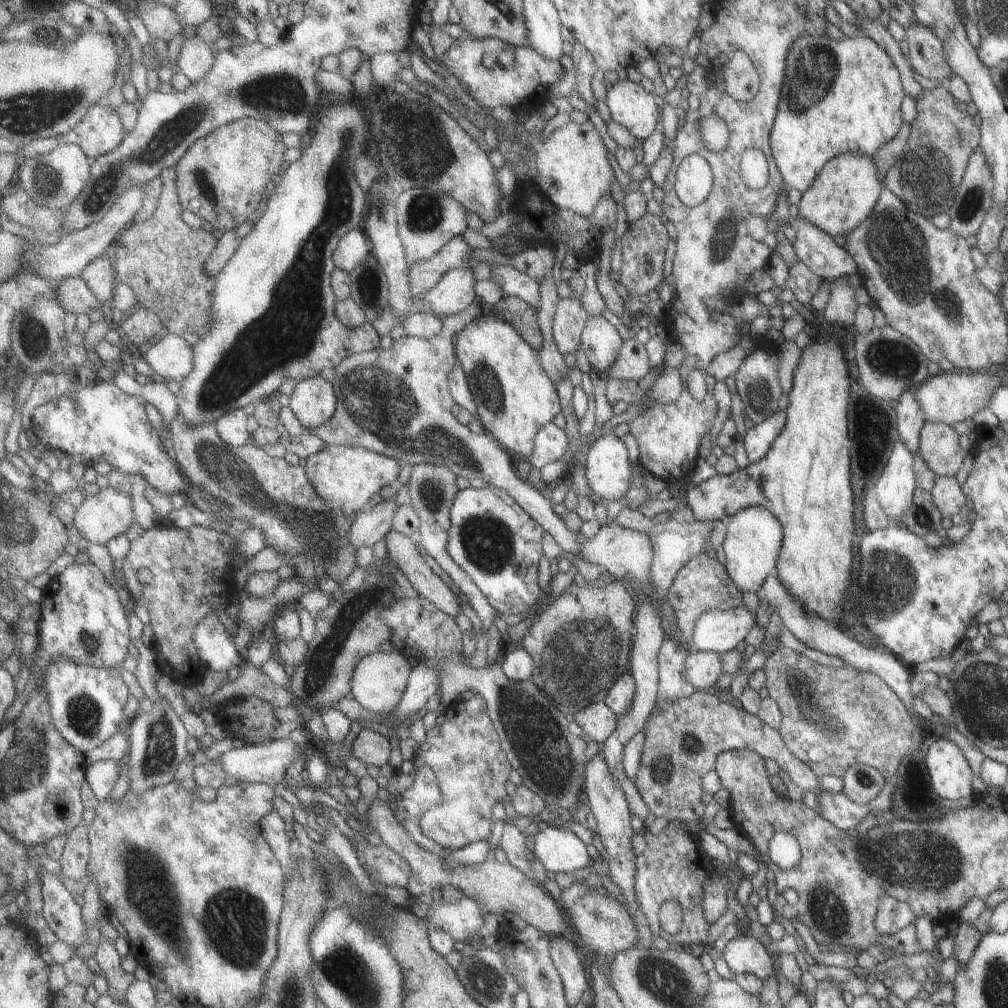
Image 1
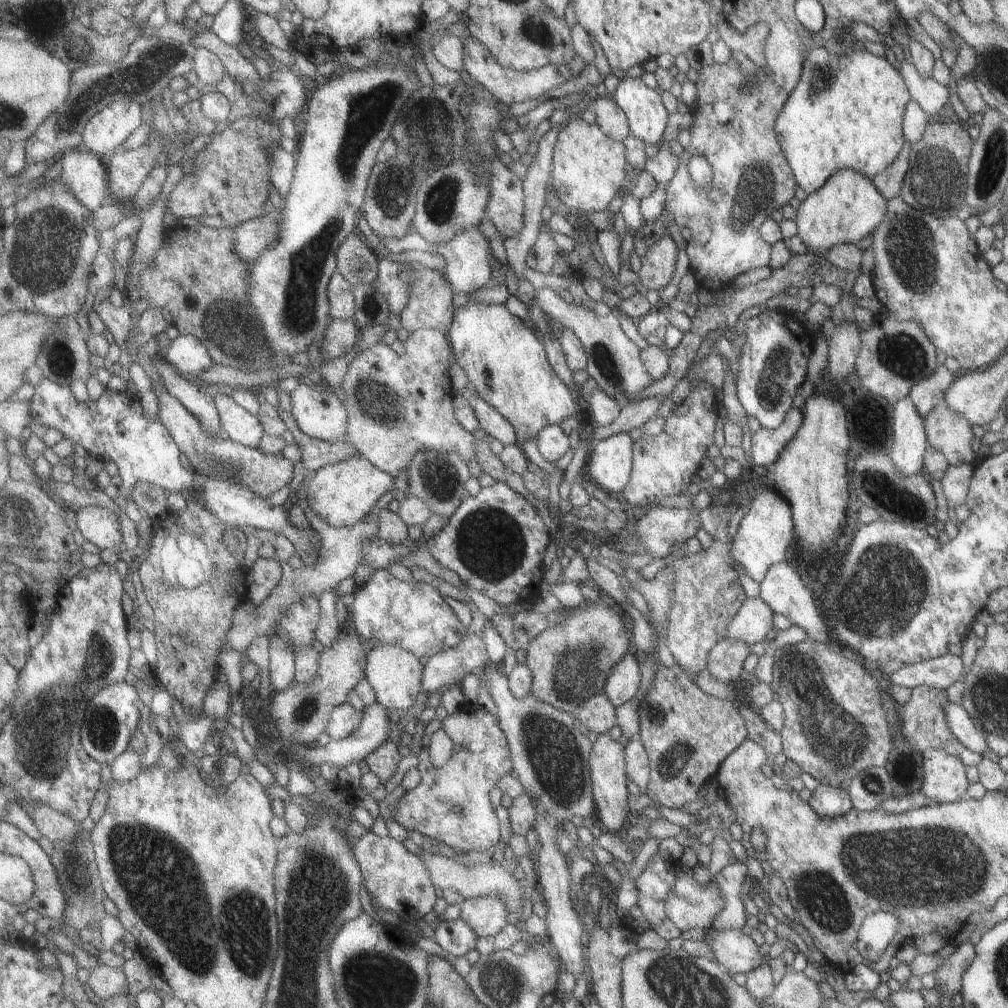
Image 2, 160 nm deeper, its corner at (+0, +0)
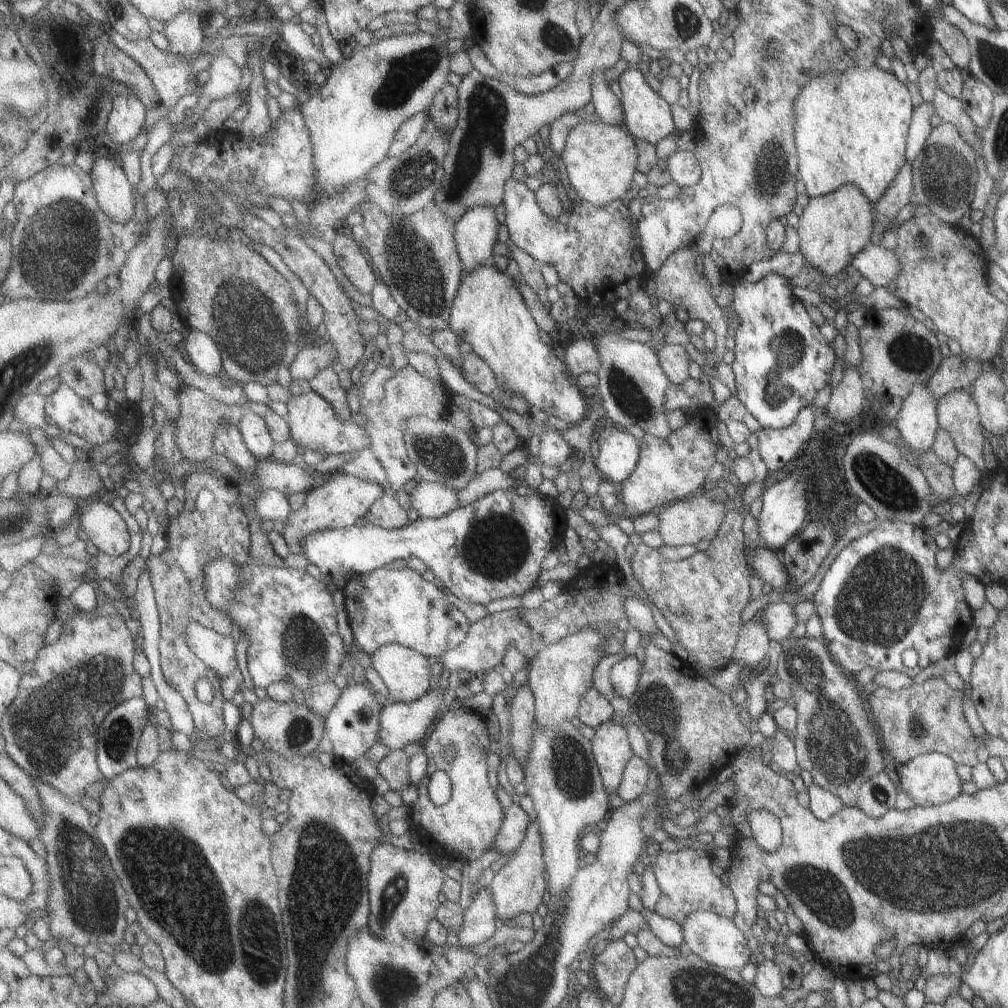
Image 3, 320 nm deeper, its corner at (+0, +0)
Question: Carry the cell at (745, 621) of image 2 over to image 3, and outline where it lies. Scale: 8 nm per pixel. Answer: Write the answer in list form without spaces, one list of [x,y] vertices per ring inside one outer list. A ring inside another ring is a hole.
[[[783,601],[766,604],[754,616],[757,616],[759,612],[761,612],[761,626],[769,640],[779,642],[789,638],[791,630],[798,622],[793,614],[793,605]]]

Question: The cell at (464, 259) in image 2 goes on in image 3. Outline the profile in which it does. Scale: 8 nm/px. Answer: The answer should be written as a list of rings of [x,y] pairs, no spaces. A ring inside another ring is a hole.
[[[481,206],[469,210],[455,226],[455,244],[464,274],[483,268],[491,260],[501,225],[493,206]]]

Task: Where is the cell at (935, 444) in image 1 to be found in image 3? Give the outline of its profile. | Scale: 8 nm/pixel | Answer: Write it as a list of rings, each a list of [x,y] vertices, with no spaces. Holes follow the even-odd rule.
[[[967,387],[947,392],[937,400],[936,422],[938,428],[954,443],[957,454],[969,458],[984,472],[981,450],[986,433],[981,427],[976,405]]]

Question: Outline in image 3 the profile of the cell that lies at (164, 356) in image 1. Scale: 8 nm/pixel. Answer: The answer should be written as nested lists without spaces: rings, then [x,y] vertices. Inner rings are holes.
[[[193,331],[181,342],[181,350],[199,373],[220,375],[224,371],[224,361],[220,345],[208,333]]]

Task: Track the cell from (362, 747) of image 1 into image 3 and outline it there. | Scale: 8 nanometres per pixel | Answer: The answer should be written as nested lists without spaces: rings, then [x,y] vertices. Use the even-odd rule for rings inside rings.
[[[392,750],[378,763],[378,772],[393,791],[401,792],[412,785],[410,757],[402,750]]]

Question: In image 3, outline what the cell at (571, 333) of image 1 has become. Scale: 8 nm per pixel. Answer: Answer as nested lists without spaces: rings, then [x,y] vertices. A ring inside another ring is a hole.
[[[591,337],[577,340],[565,350],[565,361],[572,375],[600,372],[602,359]]]

